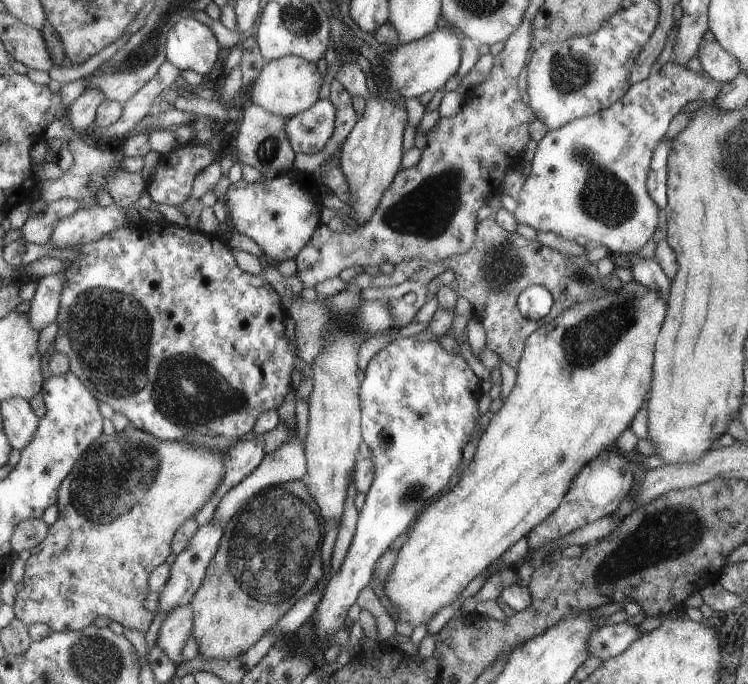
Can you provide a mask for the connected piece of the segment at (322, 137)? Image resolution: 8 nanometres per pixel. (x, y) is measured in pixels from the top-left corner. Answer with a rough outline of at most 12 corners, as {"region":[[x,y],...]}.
{"region":[[326,98],[288,119],[297,153],[318,154],[332,136],[334,104]]}

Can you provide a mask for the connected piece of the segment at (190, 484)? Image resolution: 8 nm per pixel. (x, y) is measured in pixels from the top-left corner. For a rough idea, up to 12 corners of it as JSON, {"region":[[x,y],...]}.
{"region":[[132,424],[64,482],[29,625],[146,633],[151,573],[224,480],[220,448]]}

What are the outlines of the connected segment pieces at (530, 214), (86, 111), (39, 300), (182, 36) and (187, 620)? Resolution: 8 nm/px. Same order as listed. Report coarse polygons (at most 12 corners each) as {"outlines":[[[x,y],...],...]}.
{"outlines":[[[650,76],[538,141],[513,213],[612,256],[653,239],[652,152],[723,84]],[[88,88],[69,107],[76,130],[94,127],[107,99],[102,88]],[[66,276],[41,279],[30,309],[44,332],[60,314]],[[203,17],[168,31],[166,58],[208,74],[220,44]],[[191,604],[176,606],[158,632],[160,650],[182,664],[193,627]]]}

